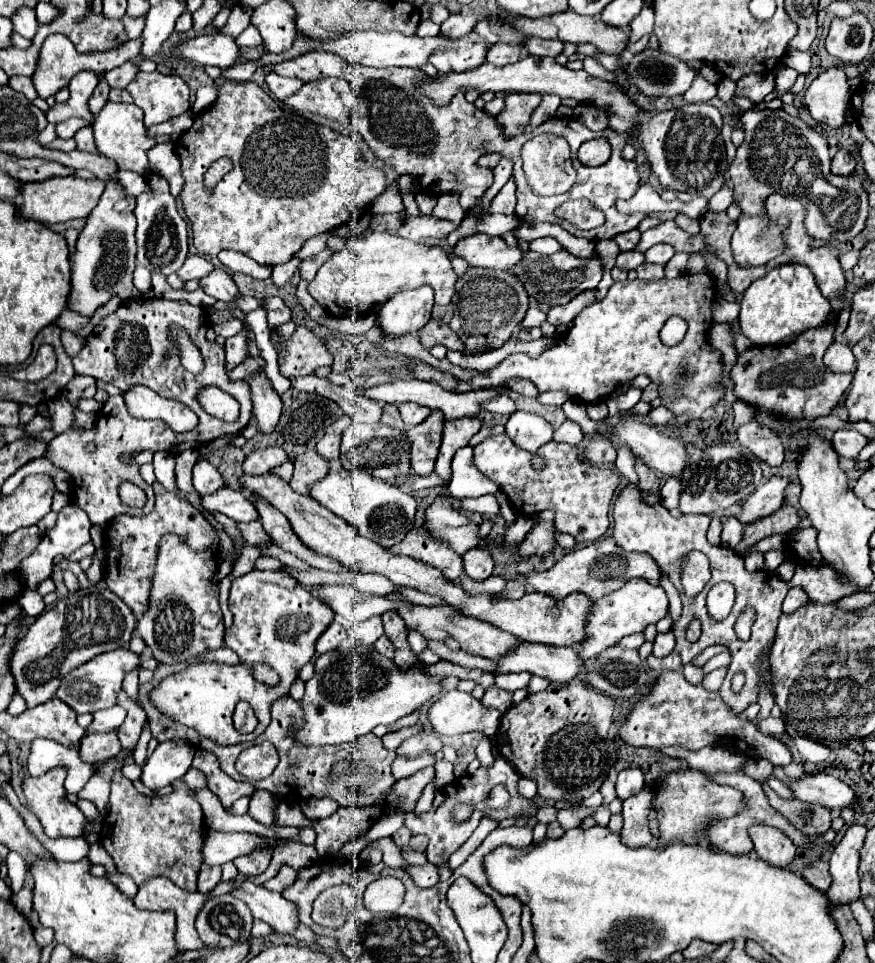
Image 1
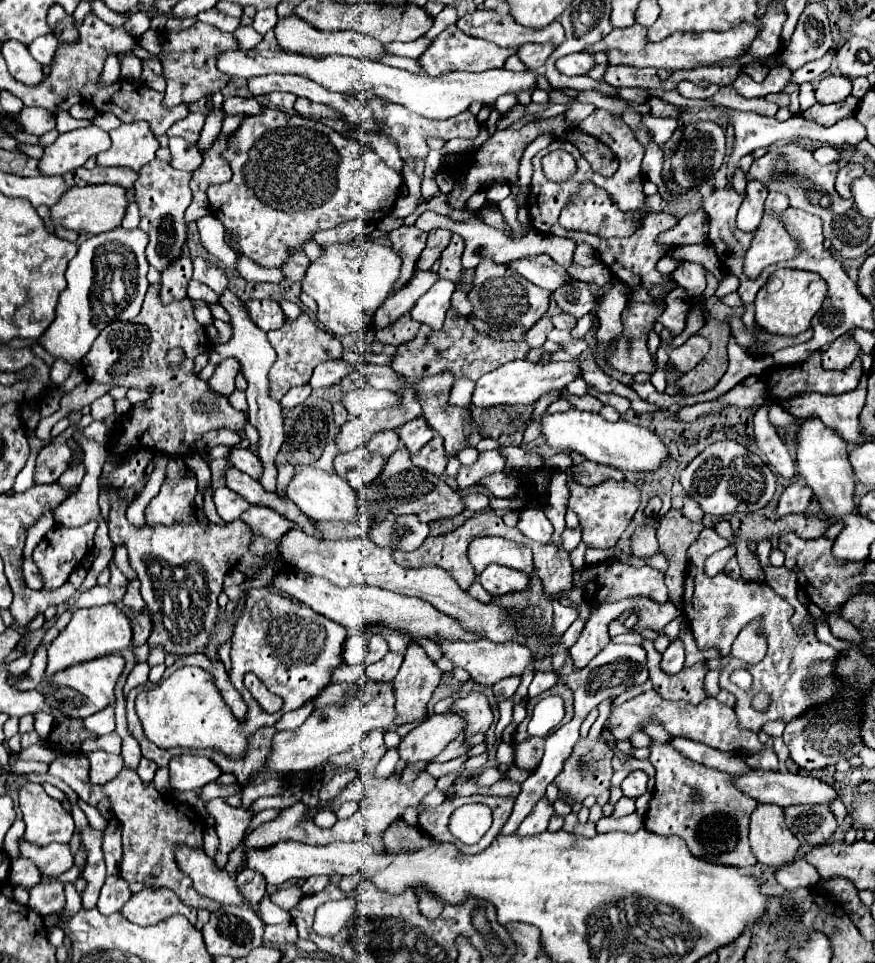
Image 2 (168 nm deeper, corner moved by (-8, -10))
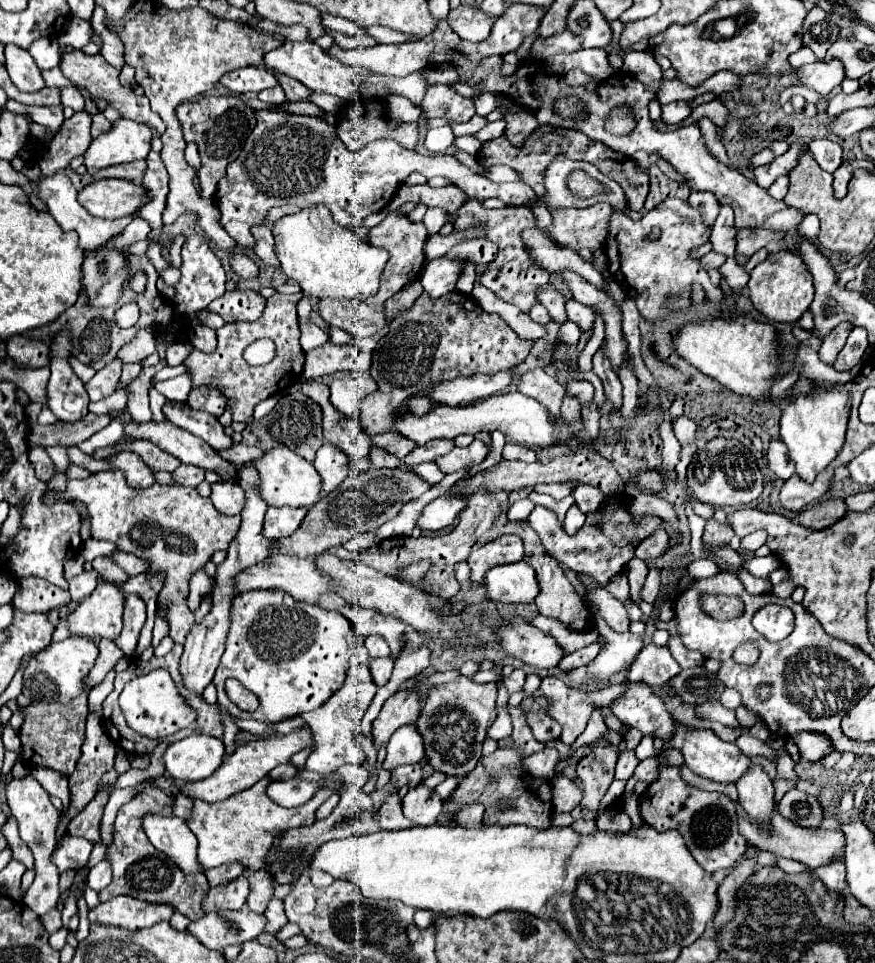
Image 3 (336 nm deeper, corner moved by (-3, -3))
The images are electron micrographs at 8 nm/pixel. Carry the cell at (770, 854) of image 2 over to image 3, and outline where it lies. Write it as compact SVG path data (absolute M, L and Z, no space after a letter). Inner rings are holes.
M751 765L741 775L741 779L737 779L735 787L747 815L751 815L757 823L767 825L775 809L775 801L773 801L773 781L765 773L763 765Z

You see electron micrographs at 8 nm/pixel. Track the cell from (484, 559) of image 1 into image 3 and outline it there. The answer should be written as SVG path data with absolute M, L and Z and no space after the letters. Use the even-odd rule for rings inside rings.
M525 561L499 565L487 573L485 589L491 601L501 603L533 603L539 595L535 571Z

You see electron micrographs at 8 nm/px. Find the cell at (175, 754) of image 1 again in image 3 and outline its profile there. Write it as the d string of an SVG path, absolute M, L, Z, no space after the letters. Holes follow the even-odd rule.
M191 735L171 743L163 755L165 771L179 783L207 779L223 761L225 745L211 735Z

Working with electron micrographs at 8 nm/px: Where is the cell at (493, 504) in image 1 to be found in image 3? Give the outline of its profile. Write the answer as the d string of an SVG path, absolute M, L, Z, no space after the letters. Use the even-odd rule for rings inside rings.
M535 507L533 513L529 515L529 523L531 527L535 527L535 531L541 537L541 543L547 547L549 551L549 531L551 531L551 555L567 565L569 569L573 569L575 573L585 573L591 575L597 583L605 585L613 575L625 571L627 563L635 557L635 549L641 541L645 541L647 537L651 537L657 529L661 529L661 521L657 515L631 515L633 523L637 525L637 535L633 539L619 539L613 541L609 537L605 537L599 529L599 521L601 521L601 511L593 511L587 515L585 525L575 533L575 535L567 535L567 531L563 529L563 525L557 521L557 515L553 511L549 511L547 507Z

